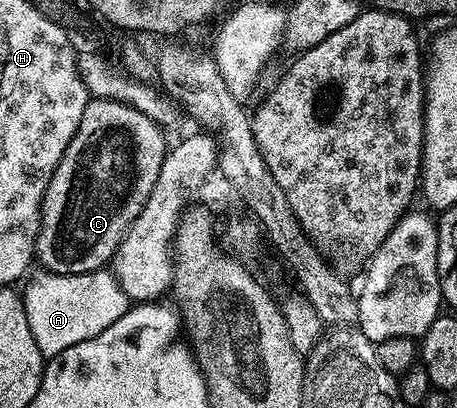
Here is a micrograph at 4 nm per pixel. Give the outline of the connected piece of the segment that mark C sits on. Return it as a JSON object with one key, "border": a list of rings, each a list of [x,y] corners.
{"border":[[[91,99],[86,102],[84,107],[84,115],[80,119],[80,127],[76,127],[76,135],[72,135],[72,139],[68,143],[68,147],[64,151],[64,155],[60,159],[60,163],[54,168],[52,179],[48,183],[48,187],[44,191],[44,199],[42,200],[42,218],[40,219],[40,231],[38,238],[34,244],[34,252],[36,261],[47,273],[95,273],[97,269],[106,269],[113,262],[117,255],[117,249],[121,245],[127,231],[132,227],[133,220],[140,215],[144,209],[144,205],[148,202],[148,197],[152,194],[152,189],[156,184],[157,176],[160,175],[161,164],[164,163],[168,152],[168,144],[166,145],[166,137],[163,126],[158,125],[148,116],[141,114],[140,111],[132,106],[125,105],[122,102],[105,101]]]}

